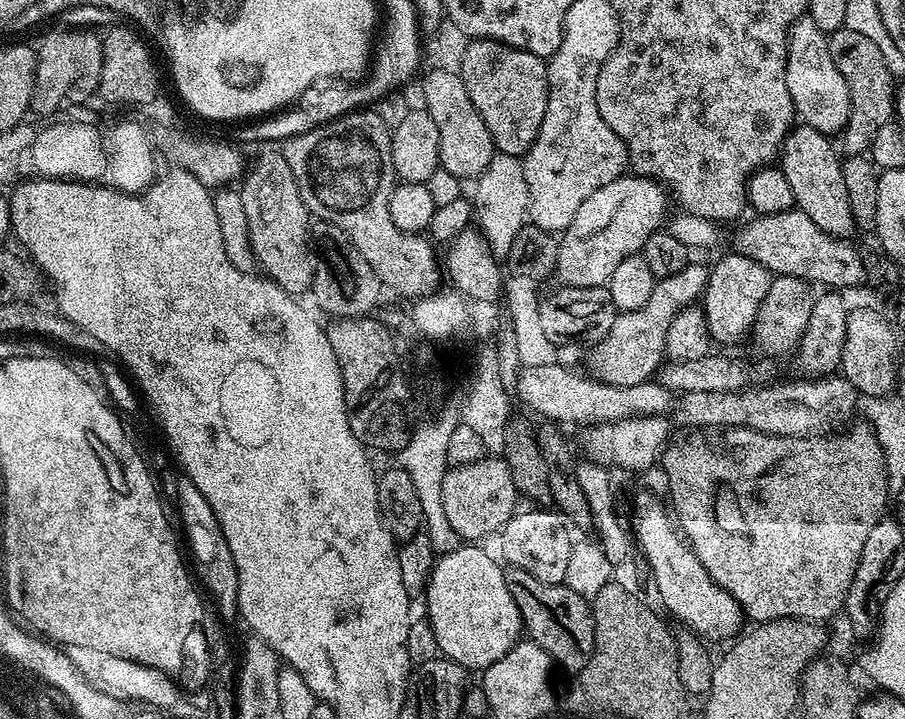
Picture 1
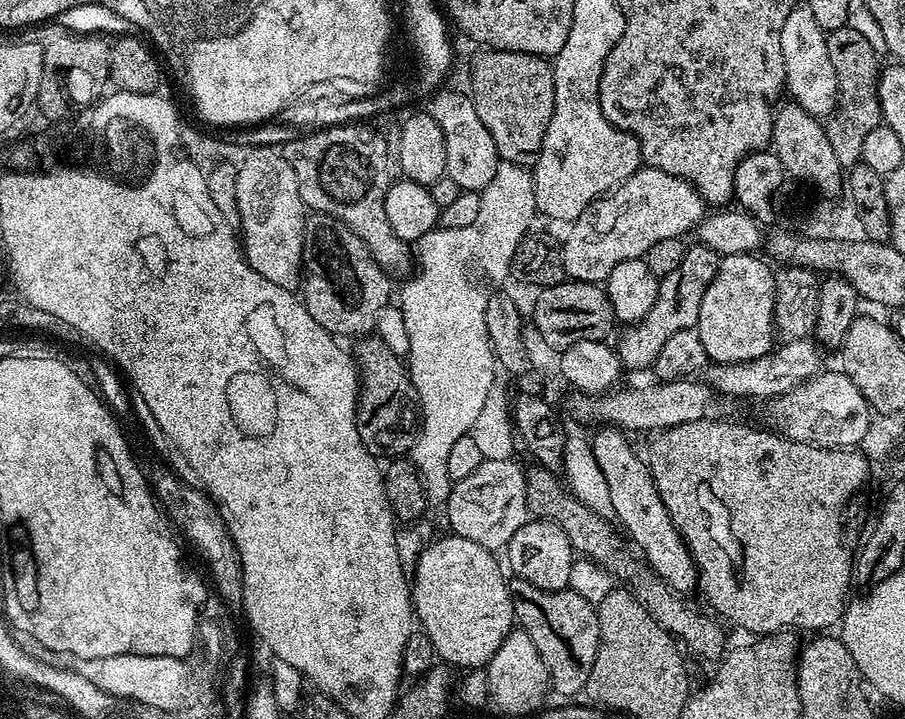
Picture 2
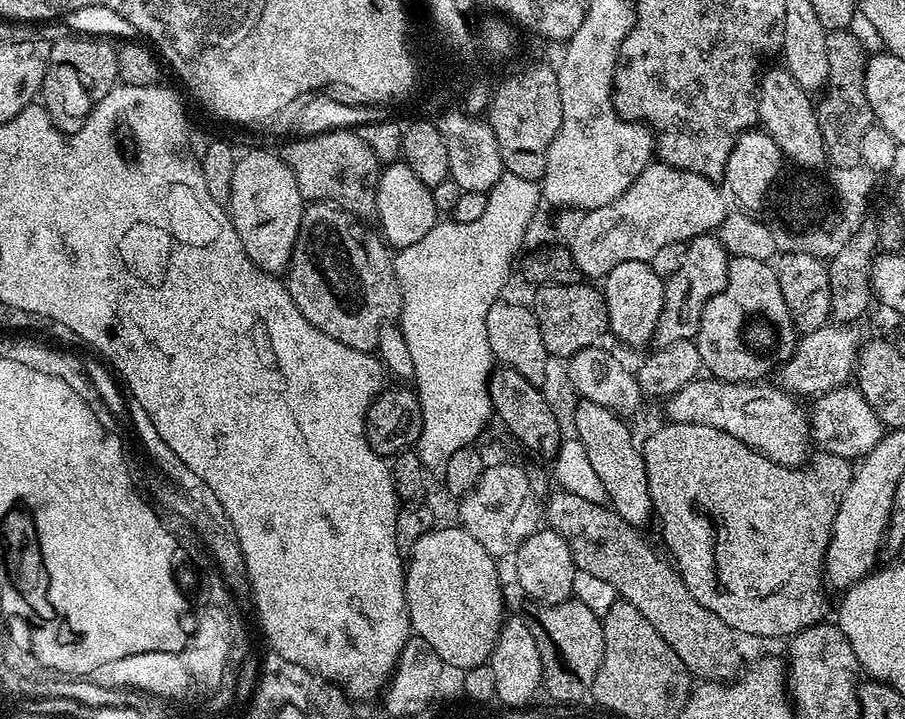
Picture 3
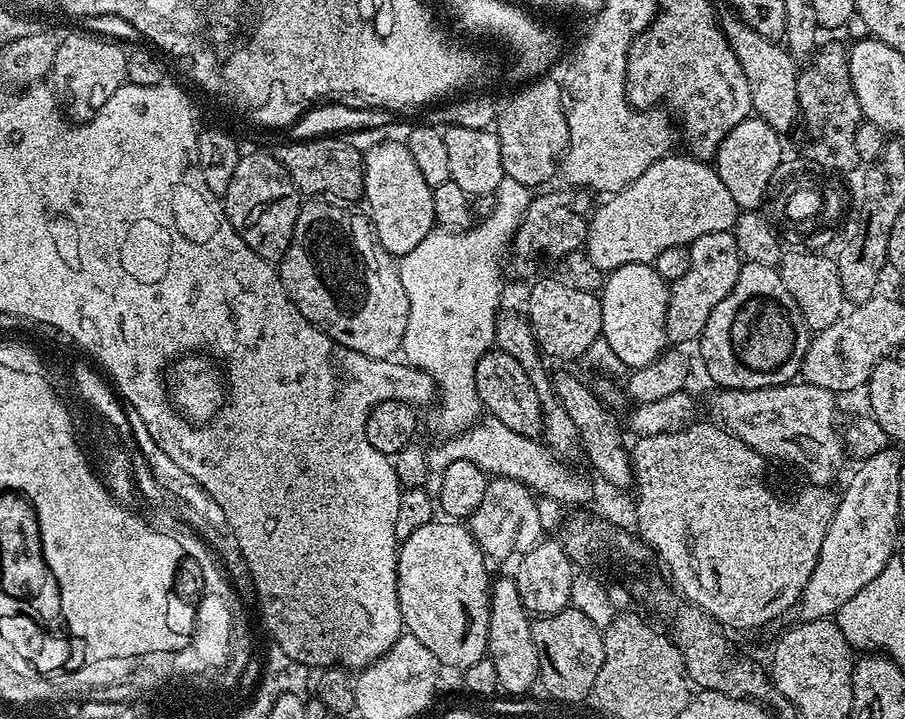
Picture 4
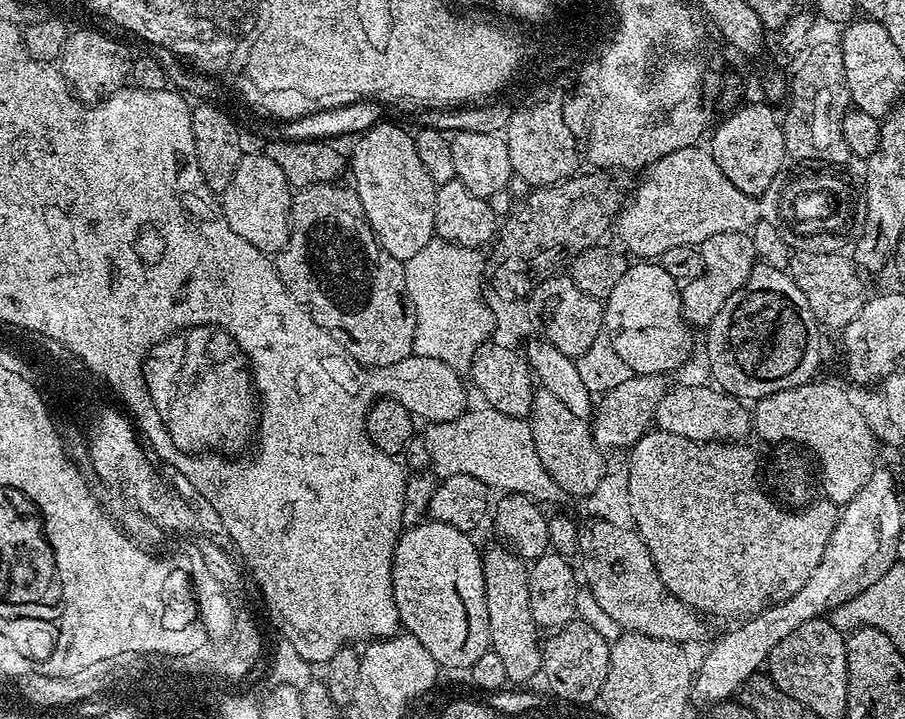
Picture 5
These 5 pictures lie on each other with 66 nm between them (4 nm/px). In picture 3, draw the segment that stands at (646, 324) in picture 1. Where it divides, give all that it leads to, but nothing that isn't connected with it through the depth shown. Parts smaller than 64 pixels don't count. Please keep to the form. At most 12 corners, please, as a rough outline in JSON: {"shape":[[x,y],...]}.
{"shape":[[714,234],[687,242],[664,281],[656,348],[695,340],[702,310],[726,286]]}

